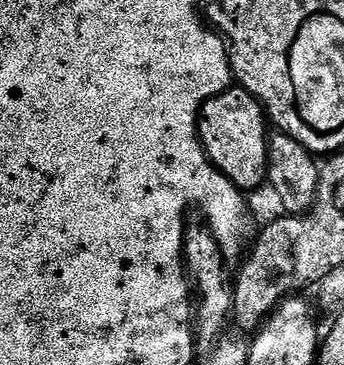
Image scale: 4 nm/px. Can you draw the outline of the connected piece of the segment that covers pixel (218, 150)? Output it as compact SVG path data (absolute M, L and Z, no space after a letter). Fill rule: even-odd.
M230 87L204 103L200 109L198 135L212 165L226 178L230 178L237 188L253 190L265 183L268 175L270 124L266 119L264 105L244 88Z

